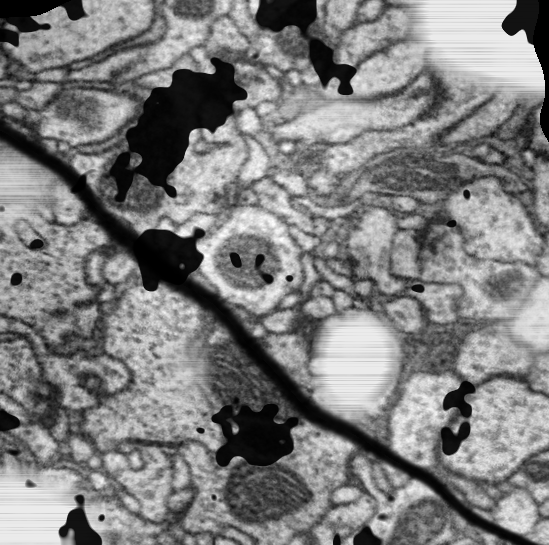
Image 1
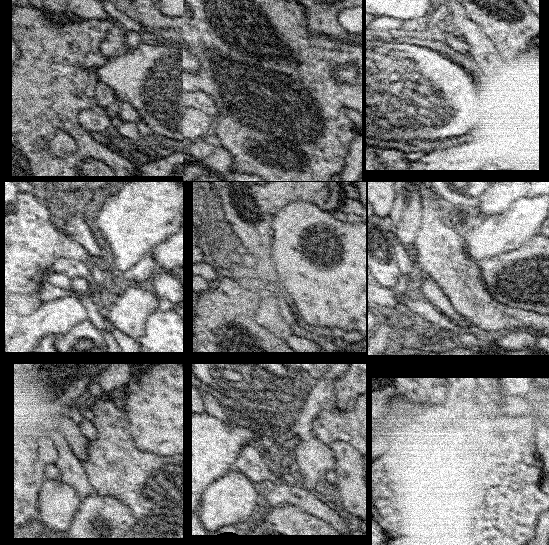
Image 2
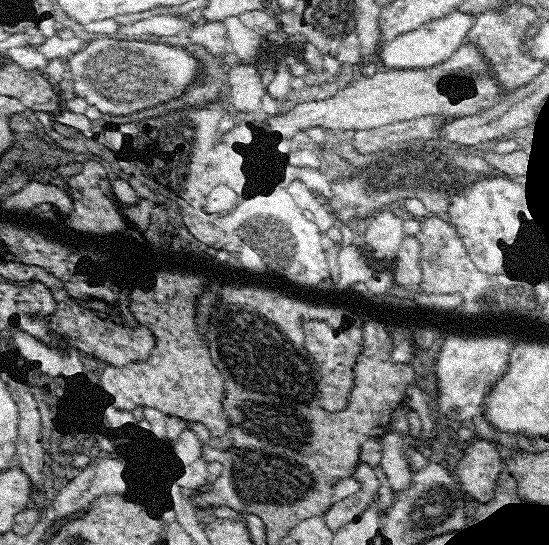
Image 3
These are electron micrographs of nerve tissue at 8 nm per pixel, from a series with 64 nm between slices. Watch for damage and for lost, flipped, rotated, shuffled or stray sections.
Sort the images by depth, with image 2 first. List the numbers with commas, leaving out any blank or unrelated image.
2, 3, 1

